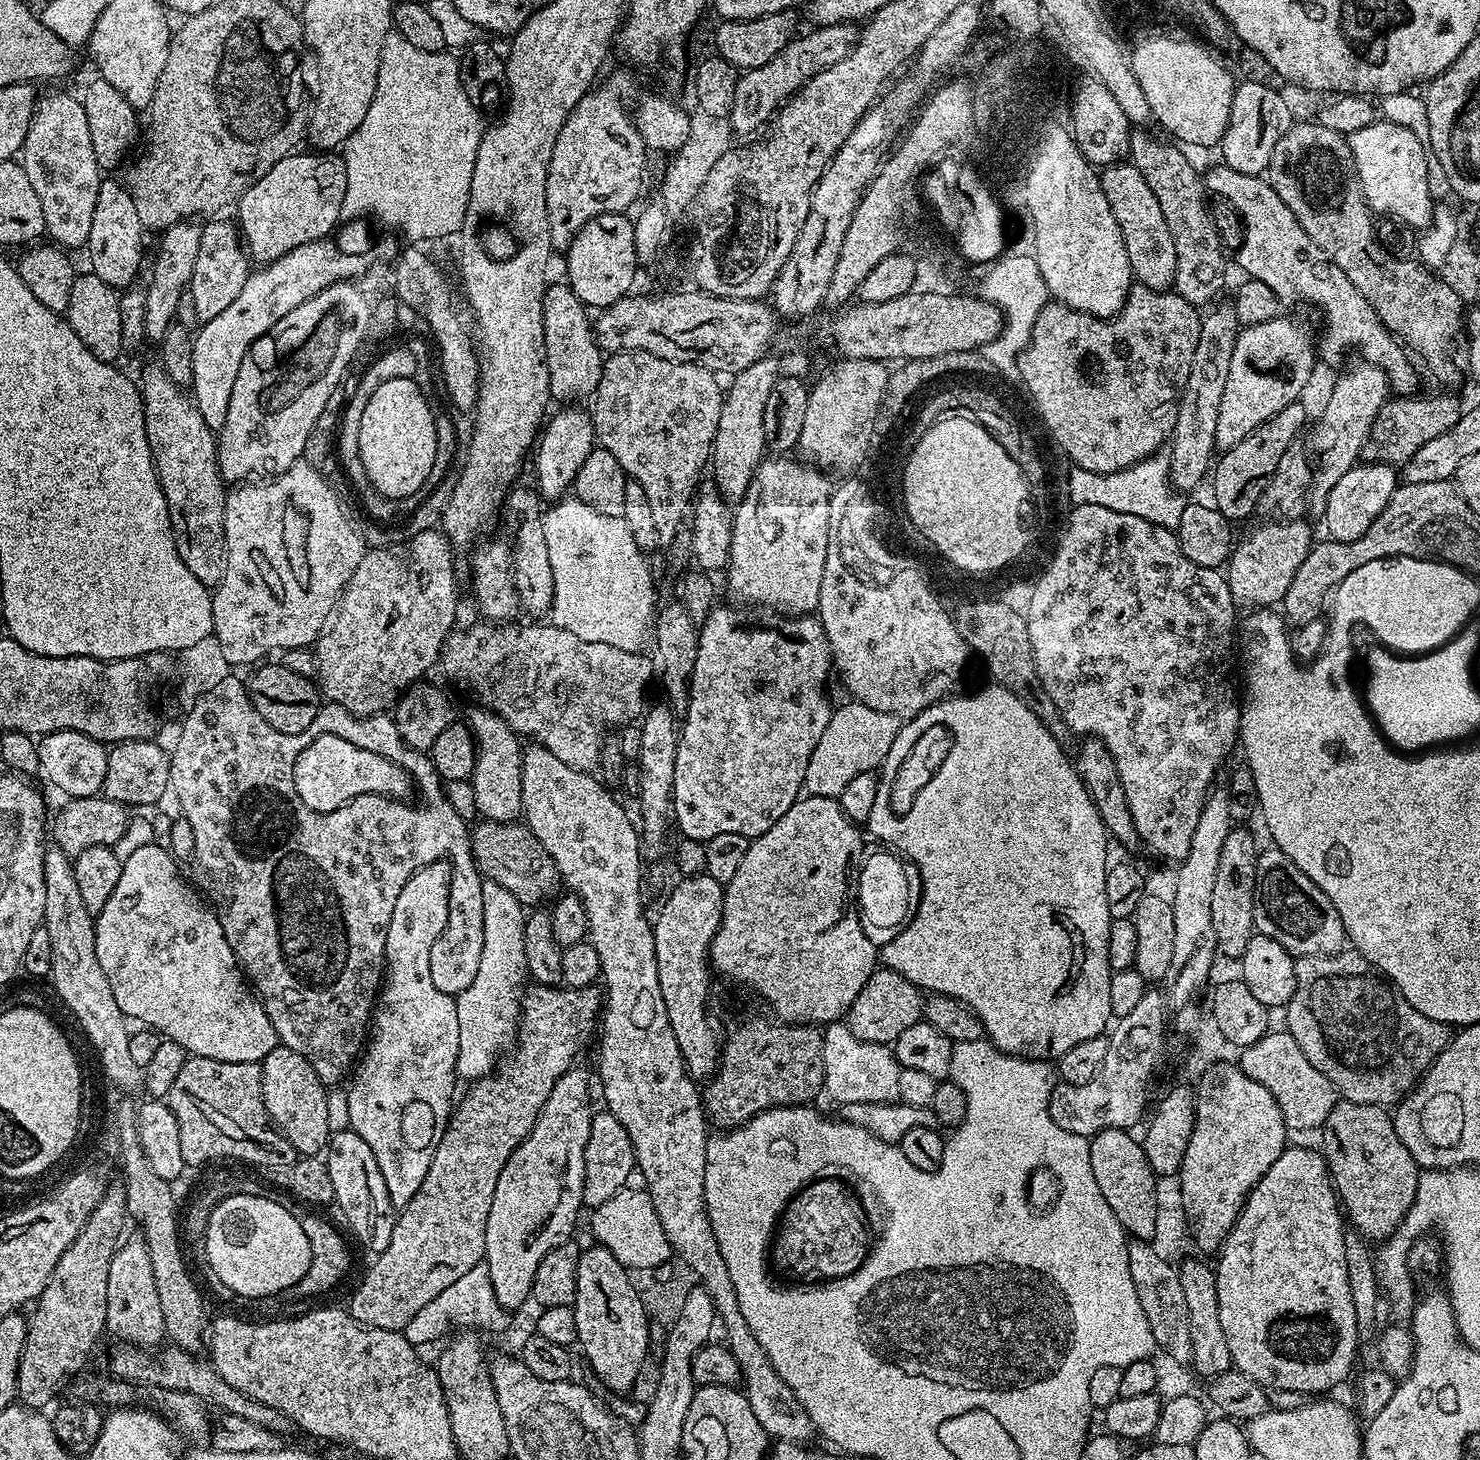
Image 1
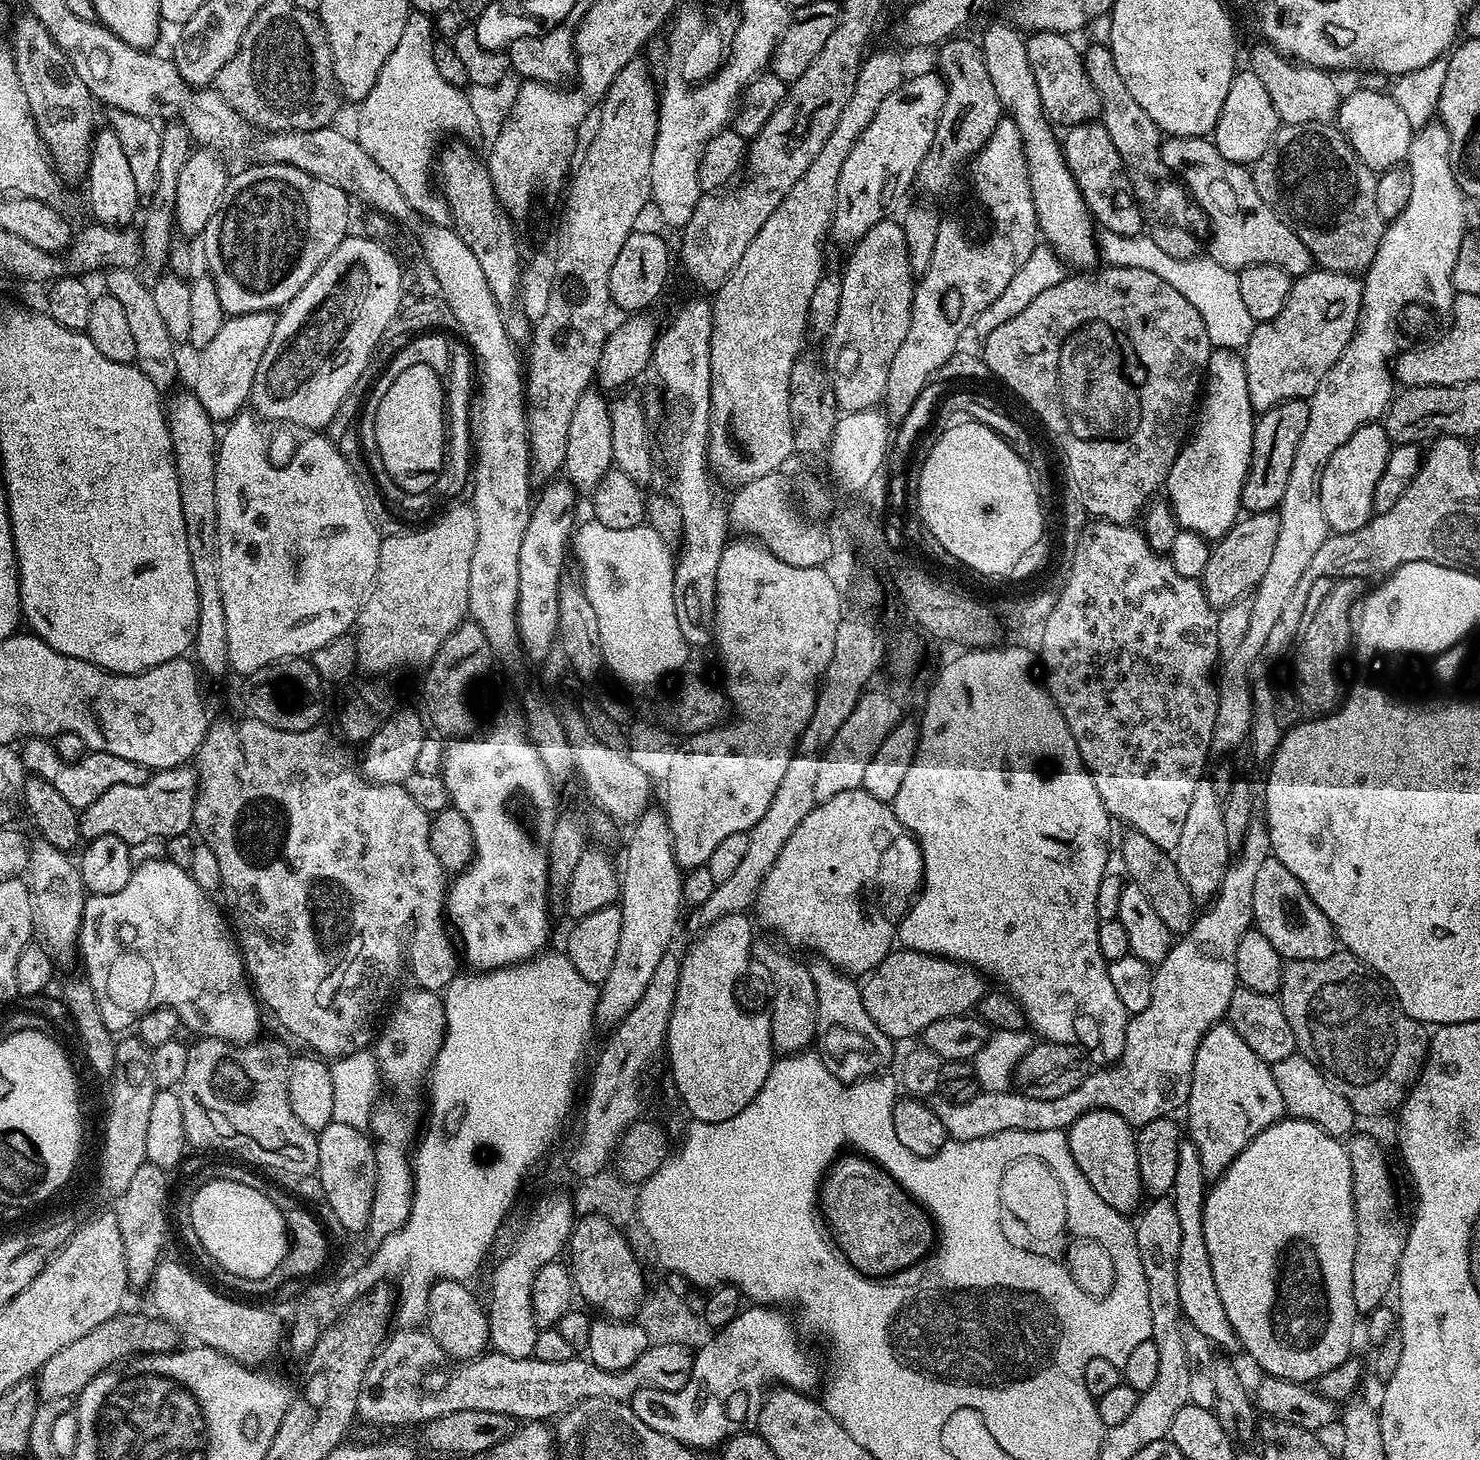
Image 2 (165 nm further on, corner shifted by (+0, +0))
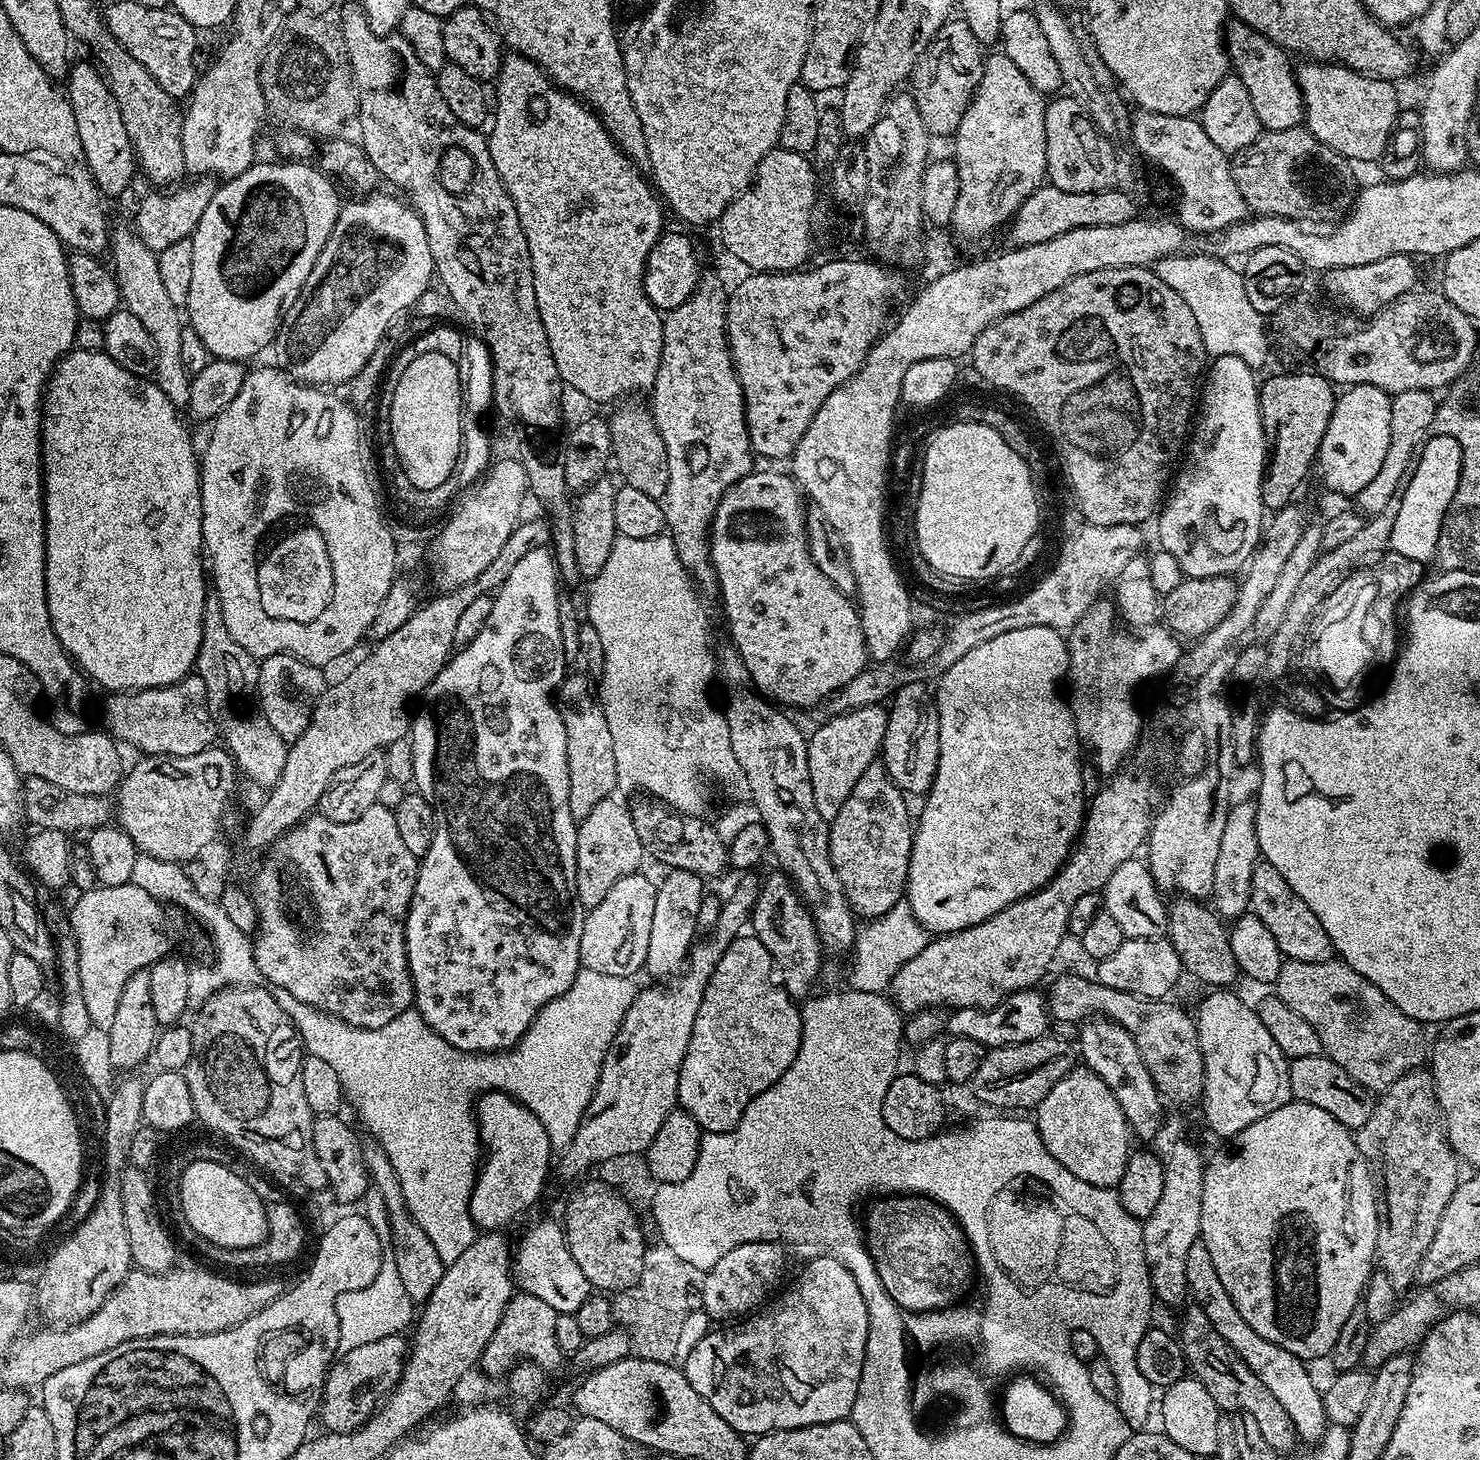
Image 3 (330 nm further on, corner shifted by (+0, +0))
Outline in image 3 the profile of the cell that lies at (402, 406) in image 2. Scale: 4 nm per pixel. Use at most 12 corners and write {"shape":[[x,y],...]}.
{"shape":[[408,363],[390,438],[414,488],[446,482],[466,413],[461,365]]}

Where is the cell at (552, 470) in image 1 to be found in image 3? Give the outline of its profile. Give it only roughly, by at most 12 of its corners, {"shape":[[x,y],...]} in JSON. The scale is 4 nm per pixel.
{"shape":[[562,581],[410,720],[414,1007],[506,1052],[580,972]]}

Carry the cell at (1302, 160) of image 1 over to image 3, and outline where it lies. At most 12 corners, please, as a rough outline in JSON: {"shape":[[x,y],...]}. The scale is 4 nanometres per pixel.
{"shape":[[1307,127],[1231,157],[1249,213],[1339,221],[1349,161]]}

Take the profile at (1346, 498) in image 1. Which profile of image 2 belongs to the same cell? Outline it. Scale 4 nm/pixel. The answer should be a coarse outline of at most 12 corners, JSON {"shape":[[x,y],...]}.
{"shape":[[1364,424],[1334,450],[1320,479],[1333,533],[1372,519],[1390,441]]}

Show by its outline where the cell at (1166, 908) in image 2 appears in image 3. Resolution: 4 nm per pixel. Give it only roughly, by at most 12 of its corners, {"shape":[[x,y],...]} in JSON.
{"shape":[[1183,894],[1168,904],[1180,967],[1224,990],[1241,975],[1229,929]]}

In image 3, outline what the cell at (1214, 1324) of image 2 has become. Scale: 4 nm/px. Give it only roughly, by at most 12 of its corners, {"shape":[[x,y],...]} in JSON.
{"shape":[[1201,1239],[1186,1258],[1189,1293],[1218,1334],[1285,1407],[1303,1443],[1328,1423],[1296,1355],[1251,1329]]}

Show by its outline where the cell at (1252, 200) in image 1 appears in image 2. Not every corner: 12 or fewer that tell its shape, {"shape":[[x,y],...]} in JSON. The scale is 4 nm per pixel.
{"shape":[[1168,136],[1165,169],[1233,270],[1313,267],[1310,250],[1211,139]]}

